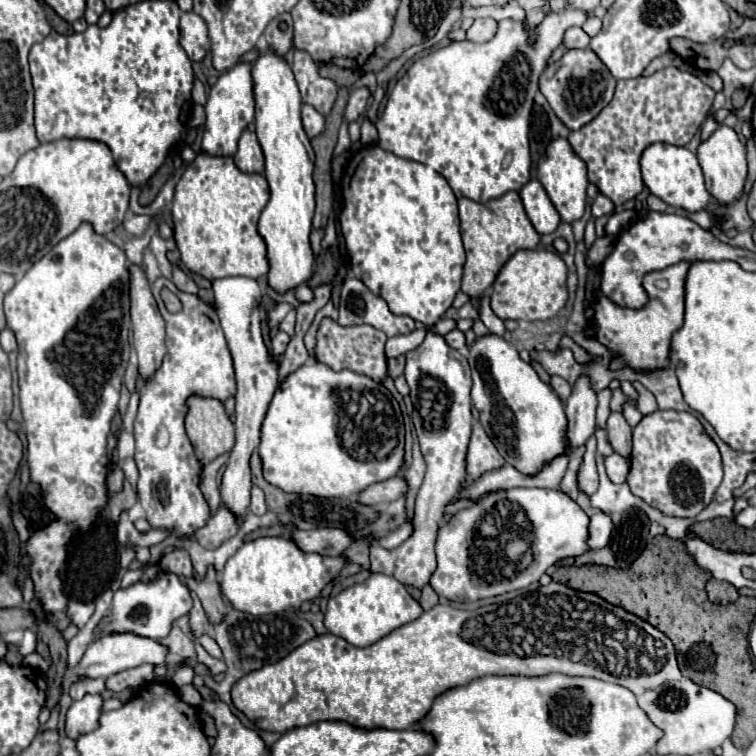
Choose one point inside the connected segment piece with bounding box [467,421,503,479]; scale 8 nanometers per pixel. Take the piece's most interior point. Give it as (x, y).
(482, 456)

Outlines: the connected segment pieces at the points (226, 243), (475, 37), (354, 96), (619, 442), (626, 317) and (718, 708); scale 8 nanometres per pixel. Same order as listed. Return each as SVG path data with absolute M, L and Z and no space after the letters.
M199 153L197 159L191 165L187 165L181 181L177 183L171 207L175 241L181 251L181 261L185 263L185 267L211 281L233 275L265 279L269 271L267 245L263 243L263 237L257 231L257 221L267 201L269 201L269 185L263 175L241 173L231 157L209 157L205 153Z
M487 17L487 19L475 19L475 23L467 29L467 39L475 43L483 43L487 39L493 39L497 31L497 21Z
M365 87L351 91L351 97L349 97L349 103L347 103L347 109L345 109L345 121L347 123L357 121L365 113L367 99L369 99L369 91Z
M611 413L607 421L607 437L615 449L615 453L629 457L631 455L631 431L633 427L625 421L623 413Z
M693 261L675 263L663 271L653 271L645 275L643 287L649 293L649 303L643 309L621 309L613 305L607 297L597 295L595 307L595 325L597 339L611 351L621 353L623 357L613 361L611 369L631 365L633 369L657 369L669 365L669 343L671 335L683 325L685 309L685 279Z
M689 679L669 681L653 691L647 691L637 697L637 703L649 715L649 719L665 733L657 743L659 755L697 755L711 751L715 747L721 747L735 729L735 705L723 695L707 687L695 685Z

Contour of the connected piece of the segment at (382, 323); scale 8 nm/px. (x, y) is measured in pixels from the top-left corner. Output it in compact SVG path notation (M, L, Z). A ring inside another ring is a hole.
M347 277L341 287L337 321L339 325L367 323L375 329L385 331L387 337L409 333L415 329L415 321L411 317L393 315L381 297L375 297L359 279L353 277Z

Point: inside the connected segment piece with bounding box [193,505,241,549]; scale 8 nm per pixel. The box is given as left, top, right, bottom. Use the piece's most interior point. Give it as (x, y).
(223, 525)

